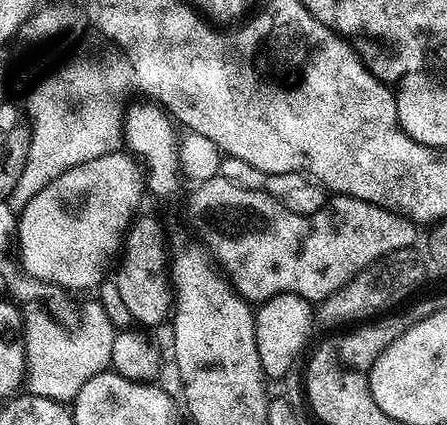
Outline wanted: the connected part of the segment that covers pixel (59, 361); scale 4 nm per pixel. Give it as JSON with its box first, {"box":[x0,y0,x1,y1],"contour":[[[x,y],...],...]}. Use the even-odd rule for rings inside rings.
{"box":[22,301,117,404],"contour":[[[39,301],[24,303],[22,316],[27,320],[25,344],[28,375],[25,385],[30,394],[66,404],[72,402],[86,381],[110,368],[117,329],[99,302],[83,304],[79,309],[79,324],[69,329],[51,316]]]}

